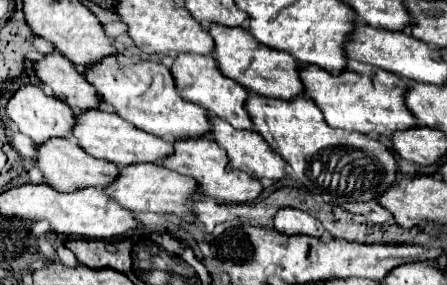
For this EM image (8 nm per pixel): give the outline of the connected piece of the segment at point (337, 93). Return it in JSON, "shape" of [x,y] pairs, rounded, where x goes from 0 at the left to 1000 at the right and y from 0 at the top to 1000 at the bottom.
{"shape":[[[783,211],[779,246],[756,267],[734,260],[707,232],[676,239],[671,267],[680,288],[680,337],[707,358],[707,372],[720,386],[729,428],[743,435],[743,449],[855,477],[940,442],[922,393],[908,379],[908,323],[917,309],[913,281],[859,239]]]}

